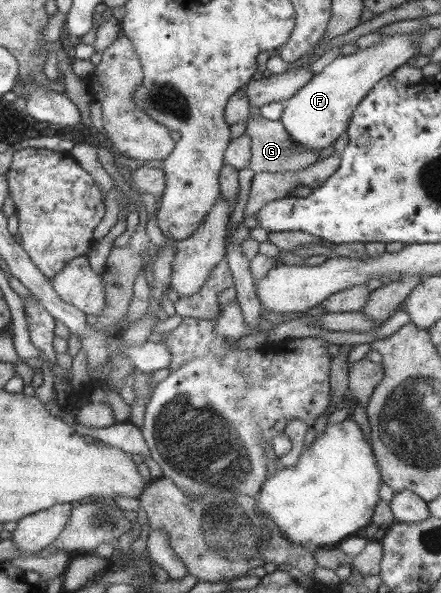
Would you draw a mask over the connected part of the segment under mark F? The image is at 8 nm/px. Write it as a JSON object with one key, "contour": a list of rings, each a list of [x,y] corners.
{"contour":[[[424,32],[385,35],[367,49],[355,48],[353,53],[339,54],[321,72],[313,74],[282,107],[279,121],[287,135],[303,149],[325,149],[346,131],[355,106],[384,75],[406,63],[415,55],[416,39]]]}

